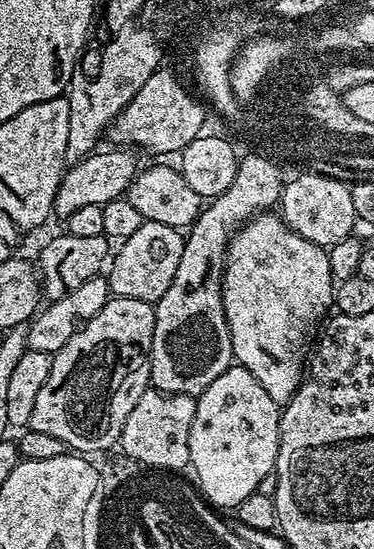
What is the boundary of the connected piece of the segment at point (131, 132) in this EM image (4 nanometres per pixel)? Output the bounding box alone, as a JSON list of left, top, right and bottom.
[108,68,208,155]

